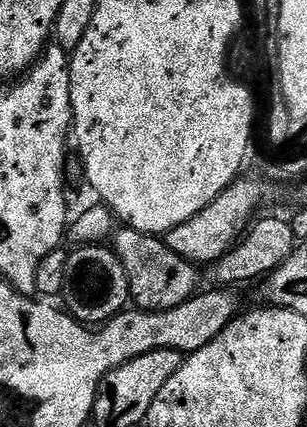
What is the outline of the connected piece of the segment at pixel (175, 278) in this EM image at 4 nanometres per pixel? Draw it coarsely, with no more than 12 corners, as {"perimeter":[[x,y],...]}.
{"perimeter":[[118,229],[113,250],[136,308],[192,294],[196,268],[162,238]]}

